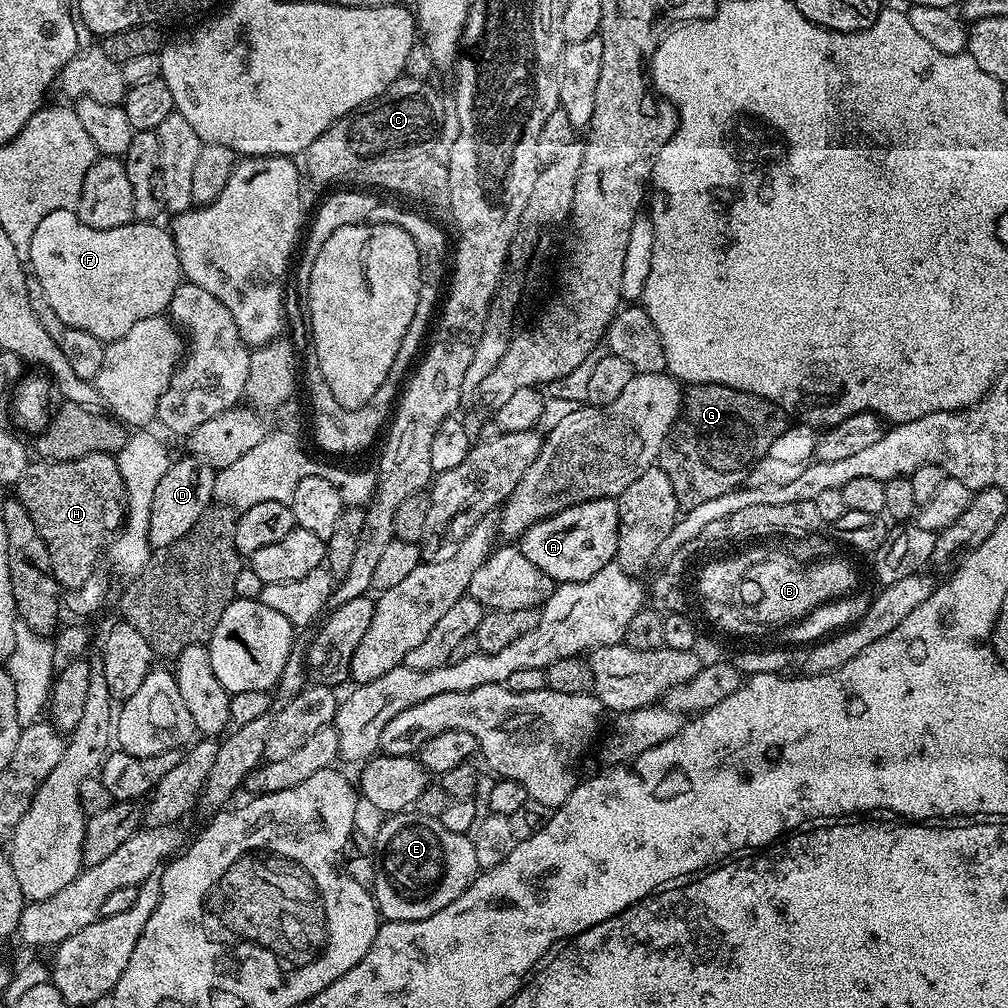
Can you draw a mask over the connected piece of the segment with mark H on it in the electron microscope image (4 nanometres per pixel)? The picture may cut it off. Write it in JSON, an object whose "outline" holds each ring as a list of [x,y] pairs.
{"outline":[[[99,452],[98,454],[86,454],[77,460],[57,460],[55,462],[32,462],[29,463],[26,474],[22,474],[18,485],[18,499],[22,502],[22,506],[26,506],[27,513],[30,518],[34,518],[34,526],[38,526],[38,534],[42,534],[42,542],[46,542],[46,550],[50,550],[50,562],[52,563],[52,573],[54,578],[60,584],[61,589],[75,590],[82,586],[87,579],[97,571],[96,563],[105,555],[106,549],[109,547],[110,541],[117,535],[124,523],[125,504],[127,502],[127,492],[124,489],[122,475],[119,473],[119,462],[115,455]]]}

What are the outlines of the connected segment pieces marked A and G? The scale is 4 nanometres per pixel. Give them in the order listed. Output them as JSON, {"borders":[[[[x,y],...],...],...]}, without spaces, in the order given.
{"borders":[[[[615,499],[591,500],[570,506],[530,526],[518,540],[520,552],[557,584],[594,578],[598,570],[615,561],[617,546],[618,506]]],[[[693,384],[684,392],[680,417],[664,439],[658,466],[666,478],[670,478],[670,486],[674,486],[674,498],[678,498],[681,510],[702,506],[702,502],[710,502],[710,498],[722,498],[722,494],[740,488],[745,483],[749,469],[763,458],[770,446],[774,445],[774,440],[789,427],[789,417],[766,398],[721,384]]]]}

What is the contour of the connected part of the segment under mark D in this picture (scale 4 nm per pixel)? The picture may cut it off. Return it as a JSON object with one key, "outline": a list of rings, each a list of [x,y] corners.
{"outline":[[[184,454],[181,460],[173,459],[163,474],[154,492],[150,509],[149,542],[156,550],[169,548],[178,538],[185,536],[198,522],[198,518],[213,503],[214,478],[217,469],[191,454]]]}

